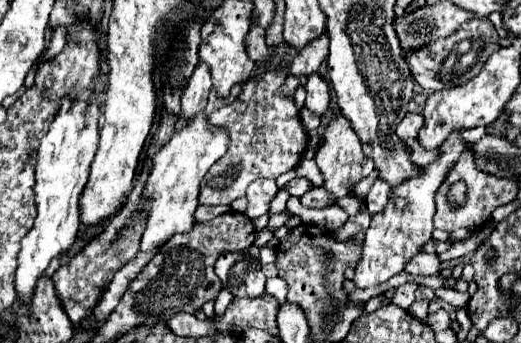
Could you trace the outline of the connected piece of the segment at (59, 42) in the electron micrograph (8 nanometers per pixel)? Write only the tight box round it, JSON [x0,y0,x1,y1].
[35,27,67,69]

